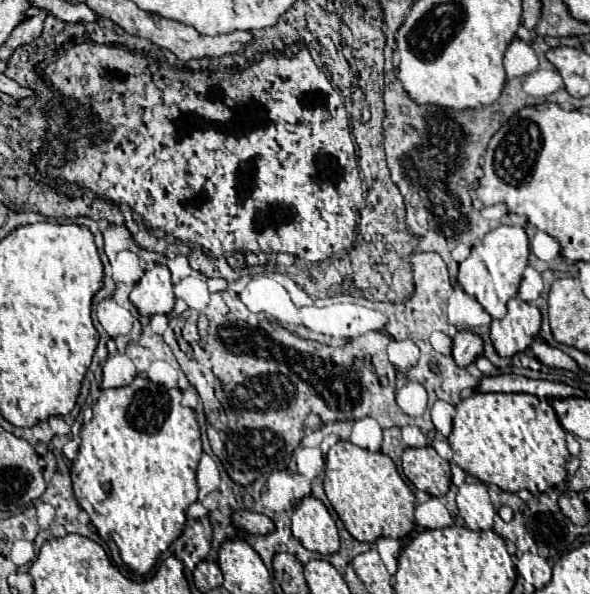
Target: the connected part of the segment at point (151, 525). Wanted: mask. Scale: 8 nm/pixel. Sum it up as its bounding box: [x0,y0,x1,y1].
[71,375,201,575]

